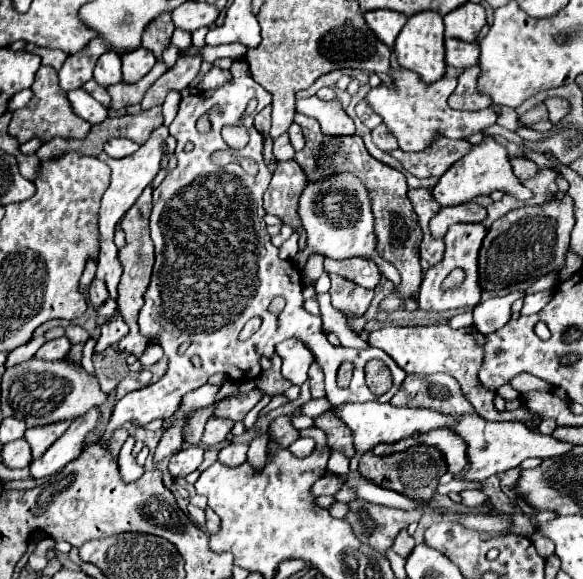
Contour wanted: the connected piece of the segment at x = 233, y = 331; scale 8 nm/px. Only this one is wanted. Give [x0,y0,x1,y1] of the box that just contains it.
[104,61,406,437]

